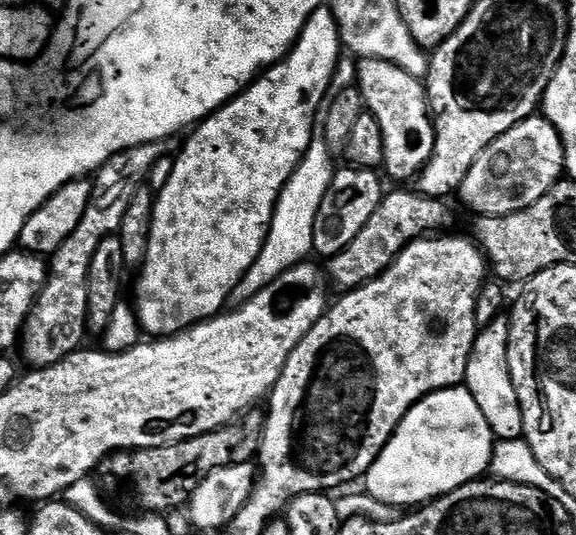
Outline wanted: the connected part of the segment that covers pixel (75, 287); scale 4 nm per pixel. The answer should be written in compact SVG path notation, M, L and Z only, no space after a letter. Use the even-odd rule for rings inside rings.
M153 141L152 143L144 143L140 147L120 151L120 155L108 159L108 163L103 165L93 178L90 202L84 211L84 219L80 219L76 231L72 231L72 235L68 235L68 239L64 239L64 243L60 243L60 247L49 258L46 286L40 291L25 325L22 326L20 350L22 349L22 357L30 364L30 367L46 369L50 365L60 363L60 359L64 359L69 353L79 352L81 345L78 344L85 339L86 335L88 336L86 321L88 287L86 284L88 283L89 264L92 263L96 247L99 247L106 237L119 232L124 220L124 213L127 211L129 203L132 202L132 197L136 195L138 188L147 184L146 176L157 167L158 160L166 153L166 147L168 147L166 141Z

